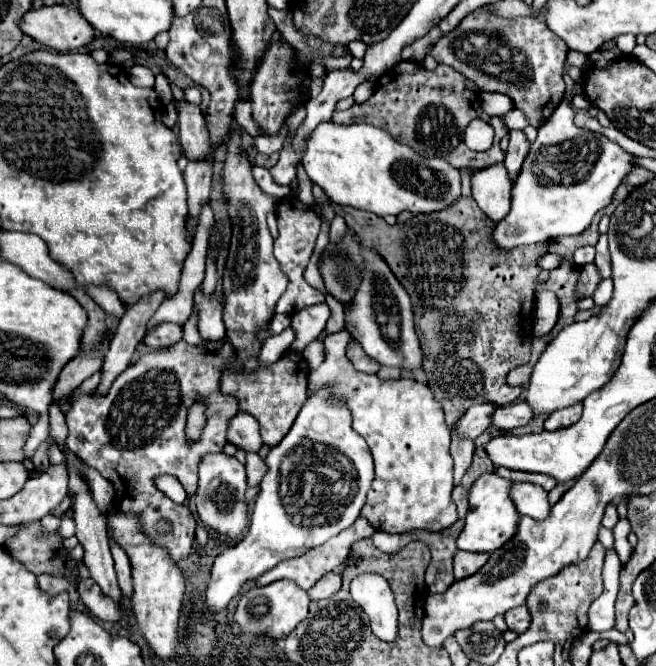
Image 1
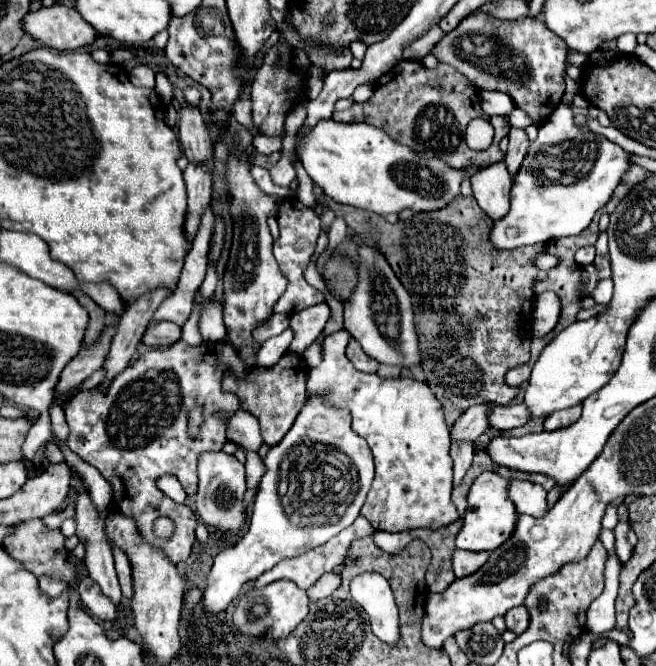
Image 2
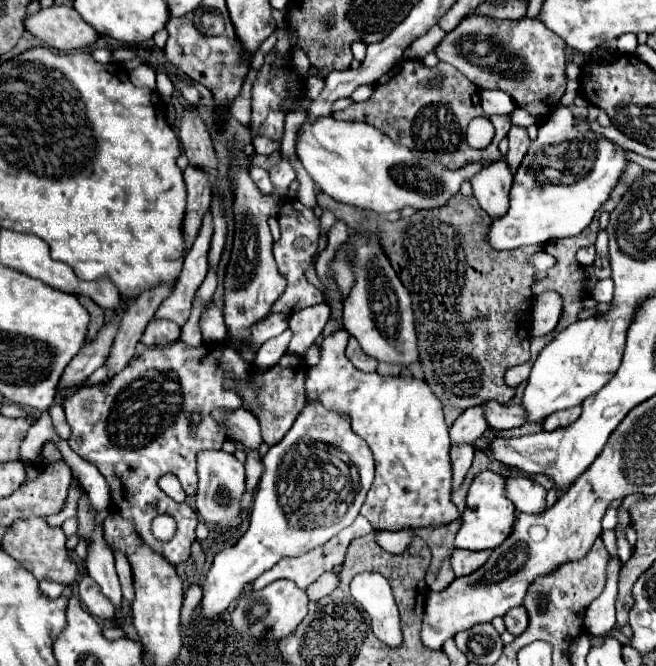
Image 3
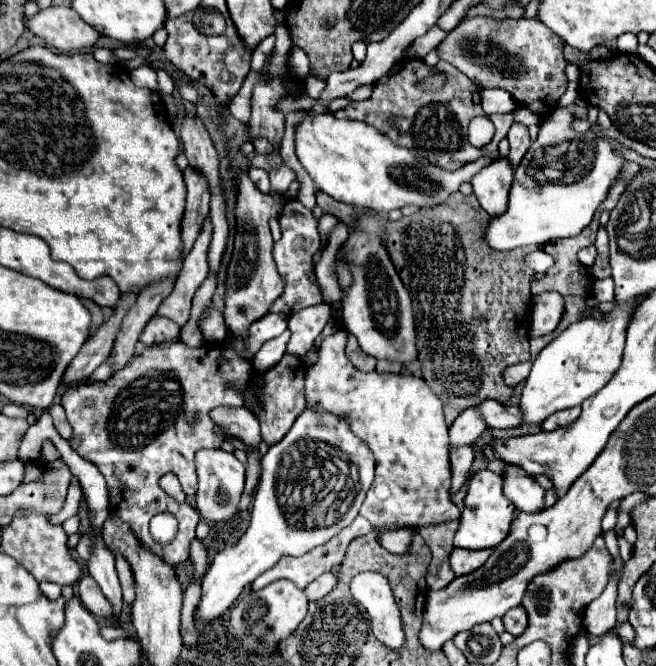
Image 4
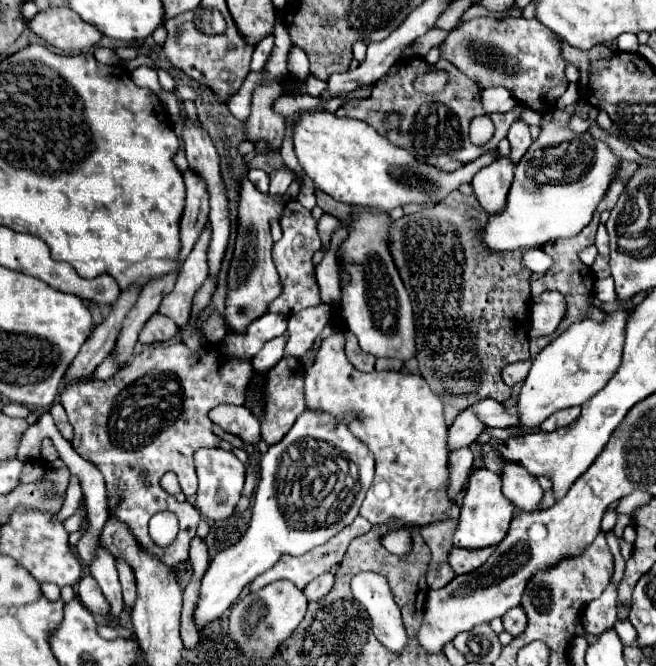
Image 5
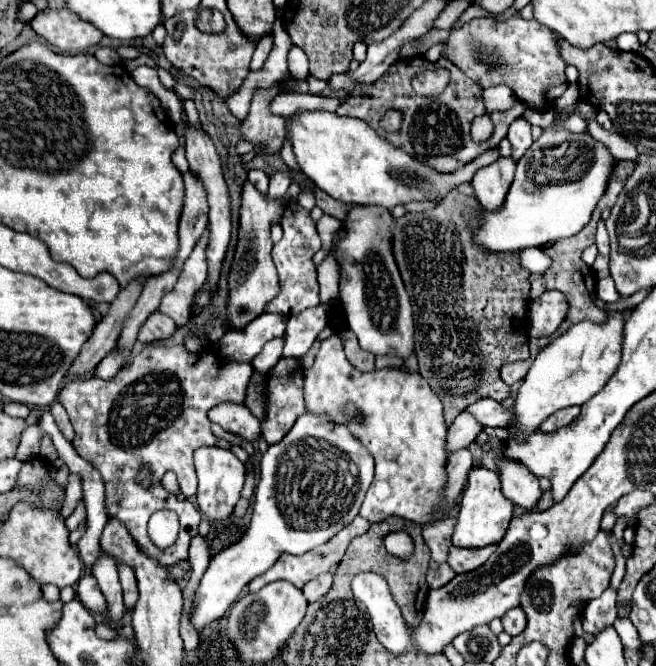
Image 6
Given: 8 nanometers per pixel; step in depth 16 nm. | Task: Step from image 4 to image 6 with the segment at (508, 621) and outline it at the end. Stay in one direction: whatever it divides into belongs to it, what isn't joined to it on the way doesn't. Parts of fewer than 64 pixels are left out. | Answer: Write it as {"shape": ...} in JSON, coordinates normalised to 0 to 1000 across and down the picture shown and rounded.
{"shape":[[[793,913],[774,916],[762,931],[765,931],[768,949],[777,952],[777,955],[787,955],[787,952],[793,952],[802,943],[802,922]]]}

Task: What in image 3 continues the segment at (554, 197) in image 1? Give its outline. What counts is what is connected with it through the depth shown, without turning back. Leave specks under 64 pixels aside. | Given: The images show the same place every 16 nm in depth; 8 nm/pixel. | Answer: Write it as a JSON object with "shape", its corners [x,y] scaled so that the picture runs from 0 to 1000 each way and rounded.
{"shape":[[[851,159],[841,174],[823,189],[820,207],[808,216],[796,246],[784,261],[784,276],[777,288],[777,312],[768,324],[753,327],[744,342],[744,363],[759,375],[784,375],[808,366],[832,366],[851,357],[866,357],[884,351],[905,327],[909,315],[924,303],[930,285],[939,279],[954,237],[933,213],[905,198],[881,198],[875,189],[875,171],[863,159]]]}

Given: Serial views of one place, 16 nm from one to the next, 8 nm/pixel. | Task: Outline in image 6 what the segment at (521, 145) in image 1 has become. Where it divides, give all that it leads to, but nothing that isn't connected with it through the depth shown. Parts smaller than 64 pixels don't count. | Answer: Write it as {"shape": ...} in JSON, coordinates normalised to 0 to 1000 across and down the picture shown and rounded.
{"shape":[[[787,177],[780,186],[777,186],[777,195],[774,195],[774,204],[771,204],[784,222],[784,231],[780,237],[790,240],[802,222],[811,216],[811,201],[808,201],[808,183],[802,177]]]}

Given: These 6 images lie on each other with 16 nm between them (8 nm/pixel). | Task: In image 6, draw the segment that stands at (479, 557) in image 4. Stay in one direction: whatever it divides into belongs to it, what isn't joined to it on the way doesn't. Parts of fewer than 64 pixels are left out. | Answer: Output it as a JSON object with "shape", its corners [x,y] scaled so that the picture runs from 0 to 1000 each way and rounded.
{"shape":[[[747,817],[738,823],[695,823],[695,820],[689,820],[683,829],[683,847],[689,850],[689,856],[695,862],[716,859],[716,856],[726,856],[729,850],[735,850],[753,826],[756,826],[756,817]]]}

